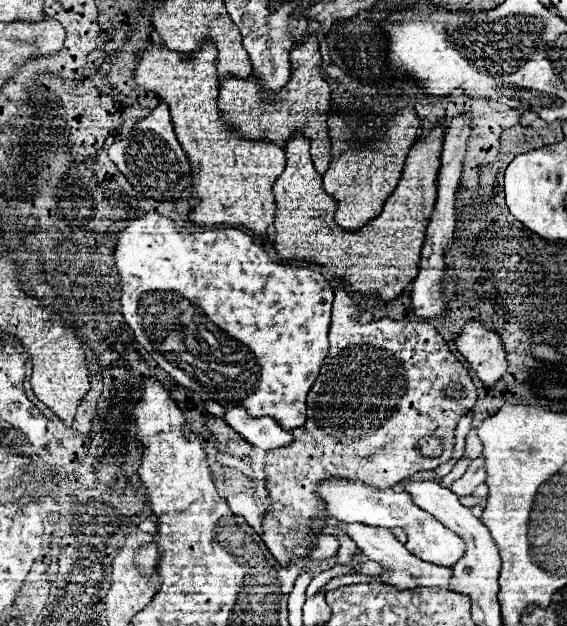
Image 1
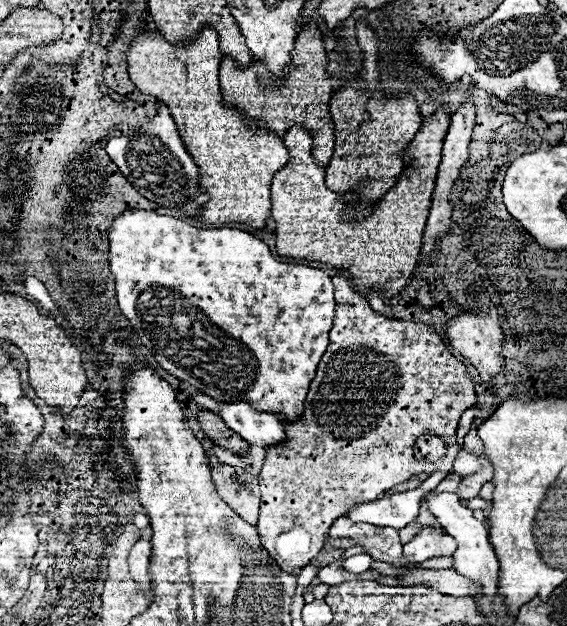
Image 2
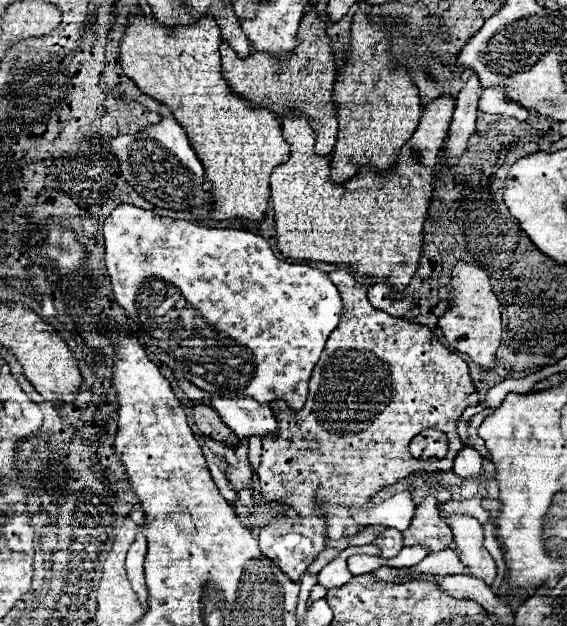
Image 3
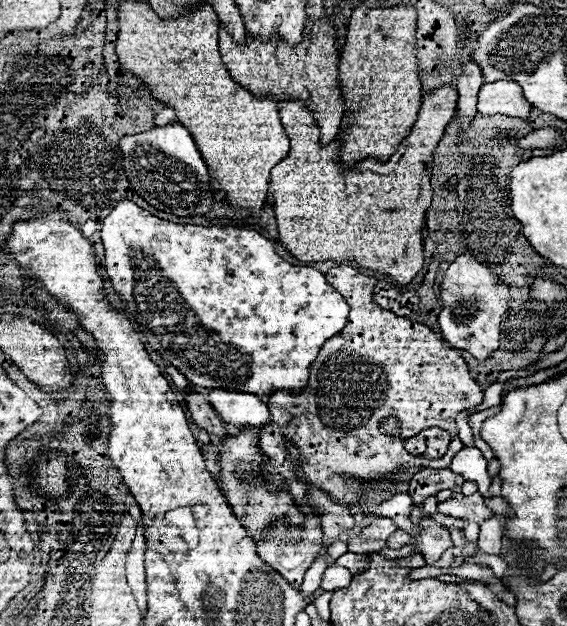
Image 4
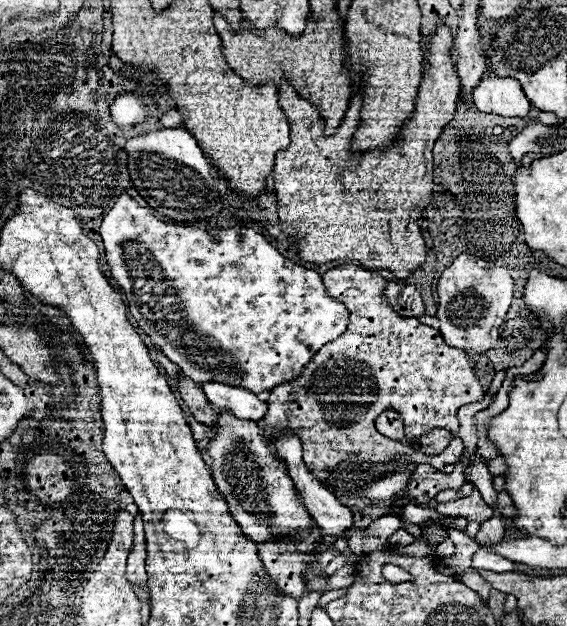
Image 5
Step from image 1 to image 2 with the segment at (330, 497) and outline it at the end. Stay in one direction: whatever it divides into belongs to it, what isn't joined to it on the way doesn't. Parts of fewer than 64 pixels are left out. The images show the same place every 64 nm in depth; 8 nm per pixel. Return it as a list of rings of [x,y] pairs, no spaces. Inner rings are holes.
[[[420,490],[390,494],[378,500],[368,500],[352,506],[346,516],[352,522],[366,522],[374,526],[406,528],[420,514]],[[426,526],[412,538],[412,541],[403,546],[403,554],[405,560],[424,562],[440,556],[454,556],[456,548],[458,542],[448,532],[444,532],[442,528]]]

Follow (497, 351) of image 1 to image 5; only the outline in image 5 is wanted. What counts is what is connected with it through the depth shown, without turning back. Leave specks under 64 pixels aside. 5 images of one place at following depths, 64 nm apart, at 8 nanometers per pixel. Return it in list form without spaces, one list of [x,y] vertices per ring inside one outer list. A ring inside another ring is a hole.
[[[460,254],[438,280],[440,302],[436,318],[440,320],[440,332],[446,344],[460,350],[472,350],[474,354],[484,354],[486,350],[496,348],[498,328],[510,308],[508,300],[512,298],[512,292],[508,268],[496,266],[490,258]]]

